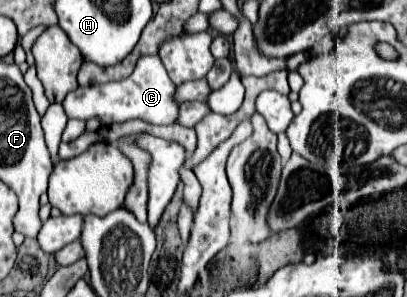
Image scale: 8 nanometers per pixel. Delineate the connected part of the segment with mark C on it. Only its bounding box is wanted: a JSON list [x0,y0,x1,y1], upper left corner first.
[62,55,180,125]

